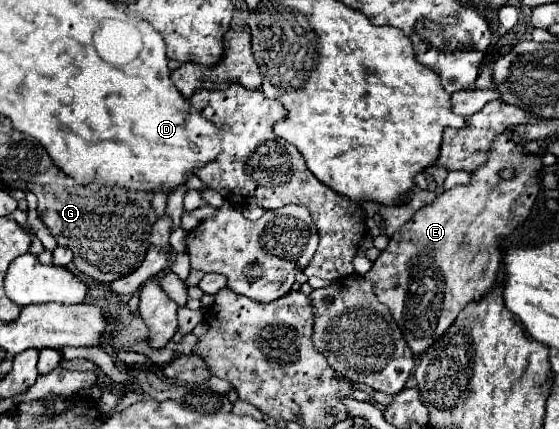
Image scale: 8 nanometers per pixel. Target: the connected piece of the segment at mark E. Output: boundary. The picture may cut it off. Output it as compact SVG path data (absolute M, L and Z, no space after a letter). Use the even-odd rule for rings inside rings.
M500 134L488 154L488 162L480 166L472 174L472 182L468 186L456 186L446 192L442 192L432 204L420 208L410 222L406 222L394 238L390 238L386 250L378 256L372 270L364 274L366 280L374 284L374 294L382 304L386 304L392 312L392 318L396 320L398 328L402 330L406 342L410 344L412 352L420 356L430 344L454 324L458 318L458 312L470 302L478 302L484 294L488 294L498 278L500 270L500 248L502 240L520 226L534 206L534 200L538 196L540 184L538 184L538 170L542 168L542 162L538 156L526 156L526 150L522 146L516 146L510 138L510 134ZM512 168L516 176L512 180L502 180L498 176L498 170Z

